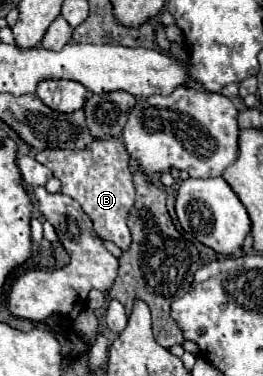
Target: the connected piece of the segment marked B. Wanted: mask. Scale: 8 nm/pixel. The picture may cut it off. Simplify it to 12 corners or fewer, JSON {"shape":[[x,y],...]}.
{"shape":[[119,138],[35,158],[99,238],[129,248],[135,202]]}

